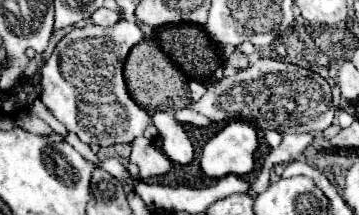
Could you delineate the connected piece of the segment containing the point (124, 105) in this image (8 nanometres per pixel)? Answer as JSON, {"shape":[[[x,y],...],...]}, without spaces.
{"shape":[[[120,19],[110,27],[86,25],[70,29],[42,67],[40,99],[54,117],[84,143],[100,147],[132,143],[152,123],[152,117],[130,97],[122,75],[130,49],[142,39],[144,31],[130,19]]]}

